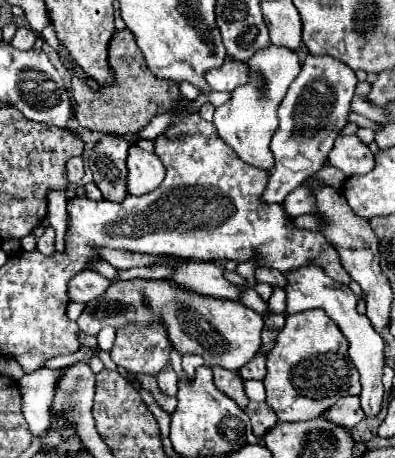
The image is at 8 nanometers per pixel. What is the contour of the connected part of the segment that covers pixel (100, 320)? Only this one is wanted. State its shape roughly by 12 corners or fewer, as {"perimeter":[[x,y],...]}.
{"perimeter":[[164,280],[114,282],[76,322],[96,336],[148,310],[180,354],[238,372],[264,318]]}

